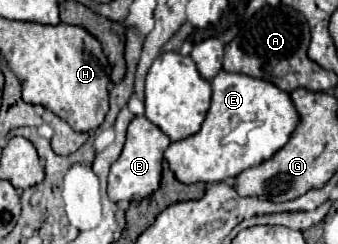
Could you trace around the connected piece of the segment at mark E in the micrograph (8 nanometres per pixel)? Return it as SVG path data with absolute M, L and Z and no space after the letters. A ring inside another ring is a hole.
M221 71L211 81L211 87L213 87L211 109L209 109L199 133L191 135L183 141L171 143L169 149L165 151L169 169L175 173L175 177L181 183L187 183L187 185L199 183L199 181L219 183L225 179L233 179L241 171L267 161L281 147L285 147L285 143L293 135L295 127L299 125L299 113L293 107L291 97L269 81L255 79L255 77L241 75L241 73ZM243 121L261 121L263 125L257 127L253 131L253 135L249 135L249 143L245 147L239 147L235 143L221 145L221 139Z

